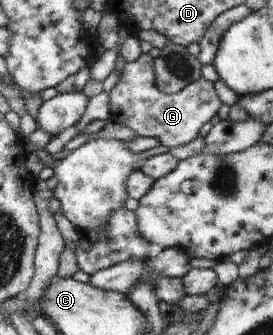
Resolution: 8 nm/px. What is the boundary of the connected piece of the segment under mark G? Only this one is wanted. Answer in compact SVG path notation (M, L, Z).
M142 53L132 62L126 62L120 76L121 80L109 92L112 120L128 126L137 136L152 136L168 148L192 142L209 127L209 120L217 115L222 106L214 82L203 76L178 92L162 92L156 86L152 56L148 53Z

